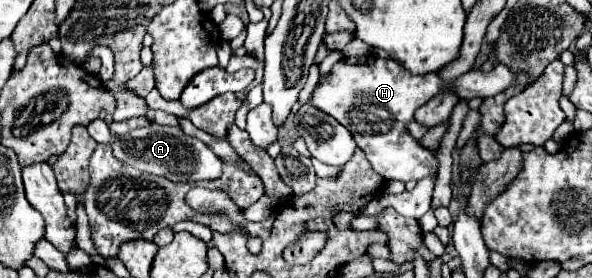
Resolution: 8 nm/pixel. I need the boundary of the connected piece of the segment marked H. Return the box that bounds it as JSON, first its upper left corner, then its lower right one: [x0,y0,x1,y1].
[312,59,534,183]

